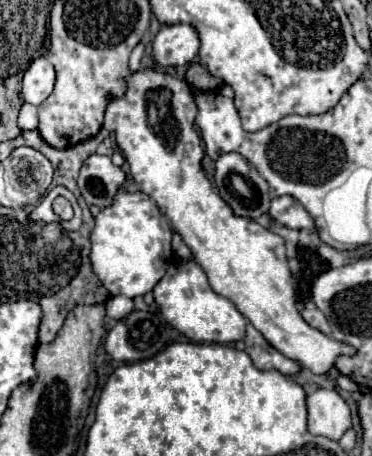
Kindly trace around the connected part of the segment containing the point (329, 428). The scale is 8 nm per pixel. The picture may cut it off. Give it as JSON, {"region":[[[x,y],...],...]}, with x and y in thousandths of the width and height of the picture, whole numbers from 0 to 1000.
{"region":[[[858,851],[825,868],[831,947],[911,965],[944,934],[944,895],[906,855]]]}

